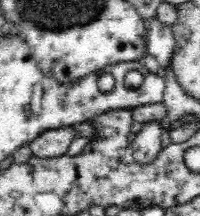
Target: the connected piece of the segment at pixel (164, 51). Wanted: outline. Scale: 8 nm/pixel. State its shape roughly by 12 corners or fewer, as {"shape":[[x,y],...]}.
{"shape":[[147,21],[146,54],[162,72],[172,68],[176,39],[171,26]]}

